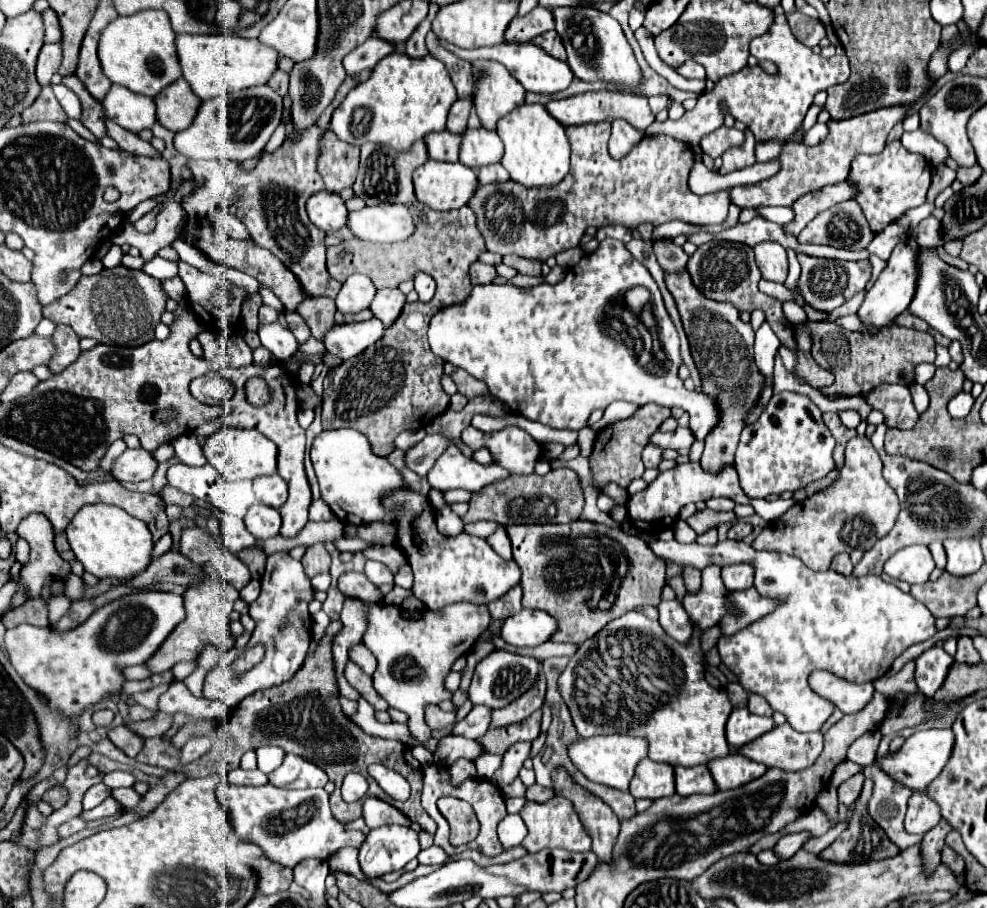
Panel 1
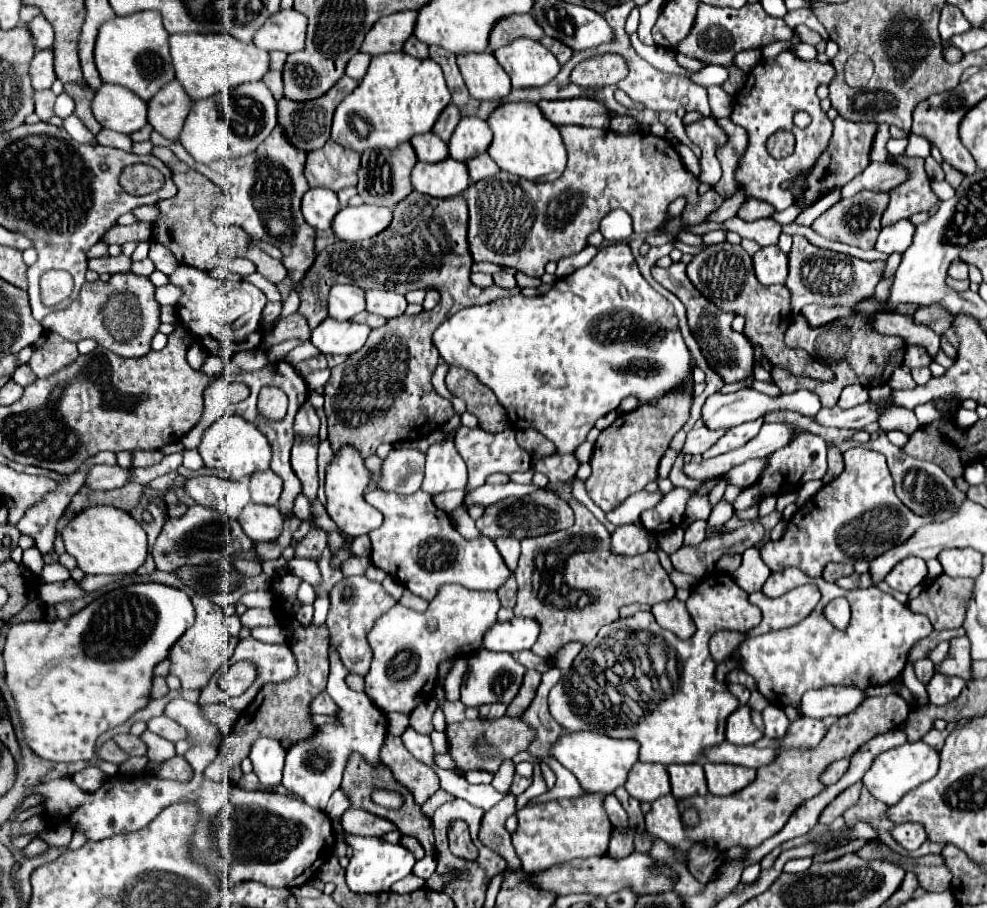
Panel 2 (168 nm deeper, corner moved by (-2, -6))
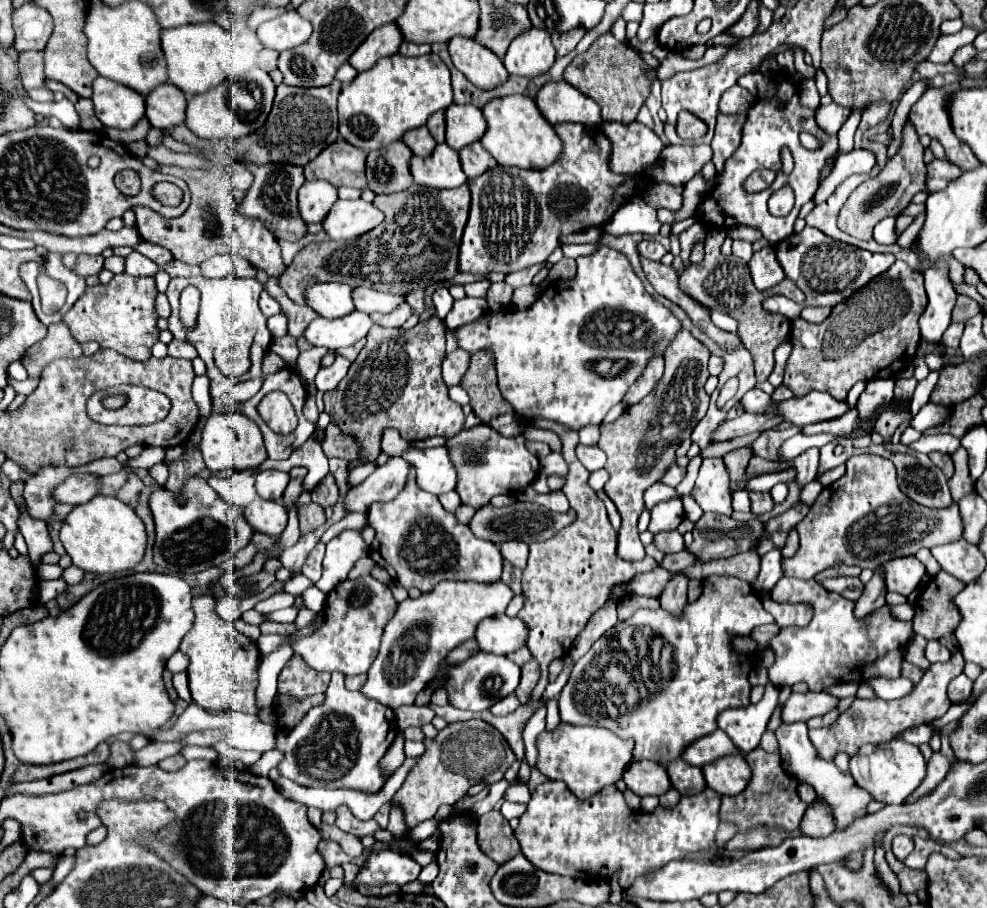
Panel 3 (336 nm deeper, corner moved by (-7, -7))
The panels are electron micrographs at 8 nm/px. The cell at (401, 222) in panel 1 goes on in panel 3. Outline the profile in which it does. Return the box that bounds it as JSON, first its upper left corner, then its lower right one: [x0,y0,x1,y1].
[322,200,384,240]

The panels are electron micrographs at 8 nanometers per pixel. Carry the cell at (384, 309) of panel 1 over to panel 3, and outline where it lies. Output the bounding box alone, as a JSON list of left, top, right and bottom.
[352,288,404,314]

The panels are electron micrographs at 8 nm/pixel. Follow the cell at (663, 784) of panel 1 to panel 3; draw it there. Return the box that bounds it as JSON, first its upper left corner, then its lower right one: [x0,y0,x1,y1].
[622,760,672,796]

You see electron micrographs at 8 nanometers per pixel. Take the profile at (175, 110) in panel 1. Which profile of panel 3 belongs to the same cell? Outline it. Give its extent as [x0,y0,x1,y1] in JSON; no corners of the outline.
[146,82,186,130]

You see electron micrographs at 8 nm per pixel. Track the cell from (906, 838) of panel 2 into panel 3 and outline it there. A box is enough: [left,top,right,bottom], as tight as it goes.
[892,836,914,862]

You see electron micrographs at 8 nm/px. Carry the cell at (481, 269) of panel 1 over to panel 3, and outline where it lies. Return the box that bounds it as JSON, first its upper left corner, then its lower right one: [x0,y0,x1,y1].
[464,280,490,298]

